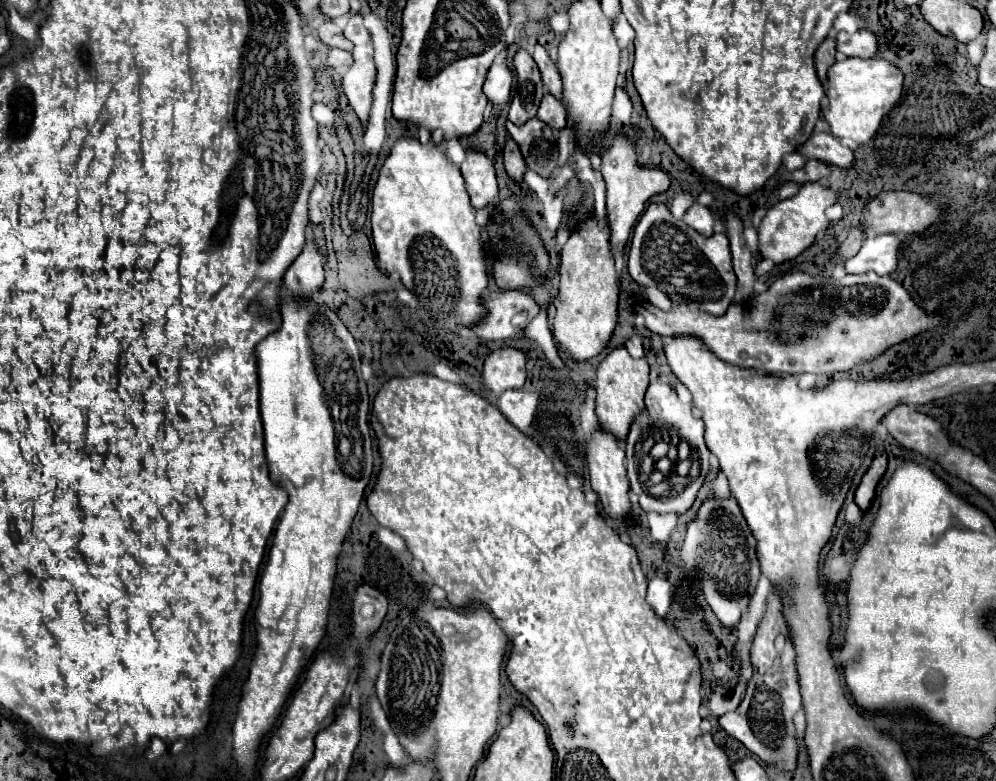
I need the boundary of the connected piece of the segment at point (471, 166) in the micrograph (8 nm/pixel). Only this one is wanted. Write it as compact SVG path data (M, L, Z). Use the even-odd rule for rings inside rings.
M468 148L466 160L460 164L460 170L474 208L484 208L498 198L494 162L484 152Z

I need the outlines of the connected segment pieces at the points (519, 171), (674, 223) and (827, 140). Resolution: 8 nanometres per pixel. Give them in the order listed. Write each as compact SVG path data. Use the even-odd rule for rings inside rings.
M510 136L506 138L506 146L504 146L502 154L504 154L504 166L506 166L508 176L510 176L512 180L520 182L522 176L524 176L524 172L526 172L526 162L524 162L524 158L522 158L522 154L520 154L518 144L516 144Z
M652 202L634 226L628 254L628 272L642 286L656 286L674 302L696 302L700 310L722 316L734 300L736 276L726 234L710 238L674 218L664 204Z
M812 134L802 148L798 150L798 154L804 154L804 158L814 158L814 160L824 160L824 164L828 164L830 168L850 168L854 162L854 152L848 146L842 146L838 138L834 138L832 134Z

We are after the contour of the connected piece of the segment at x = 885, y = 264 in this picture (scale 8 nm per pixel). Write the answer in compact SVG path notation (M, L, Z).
M882 234L882 236L868 236L858 250L856 256L848 258L844 262L844 270L848 274L862 274L862 272L876 272L878 276L892 274L896 270L896 256L900 250L902 240L894 234Z

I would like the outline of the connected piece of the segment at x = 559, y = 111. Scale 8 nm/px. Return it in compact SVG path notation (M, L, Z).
M546 94L540 102L540 108L538 108L538 118L542 122L546 122L550 128L554 130L562 130L566 126L566 120L568 120L568 114L566 114L566 108L562 106L560 100L556 100L552 94Z

